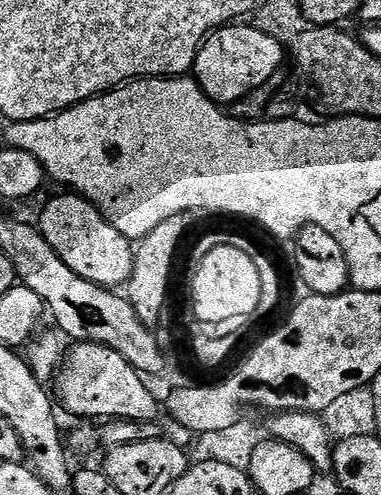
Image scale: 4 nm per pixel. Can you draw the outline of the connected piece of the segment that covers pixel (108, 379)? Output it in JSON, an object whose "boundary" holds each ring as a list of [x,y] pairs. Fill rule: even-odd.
{"boundary":[[[77,342],[73,347],[76,348],[65,354],[54,380],[61,408],[64,406],[72,415],[99,421],[152,421],[159,411],[161,414],[161,404],[156,404],[151,389],[144,384],[145,376],[135,371],[122,353],[114,353],[114,349],[101,343]]]}

